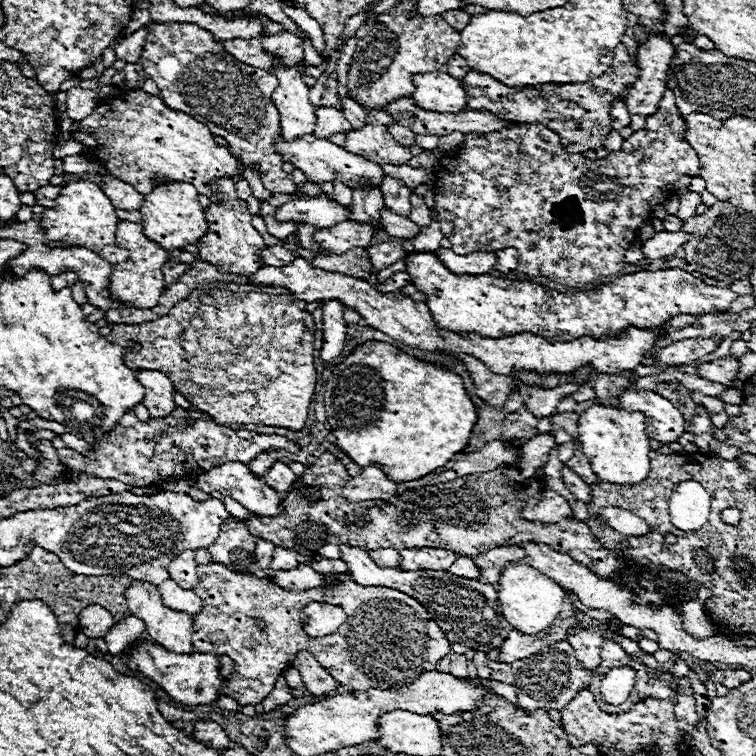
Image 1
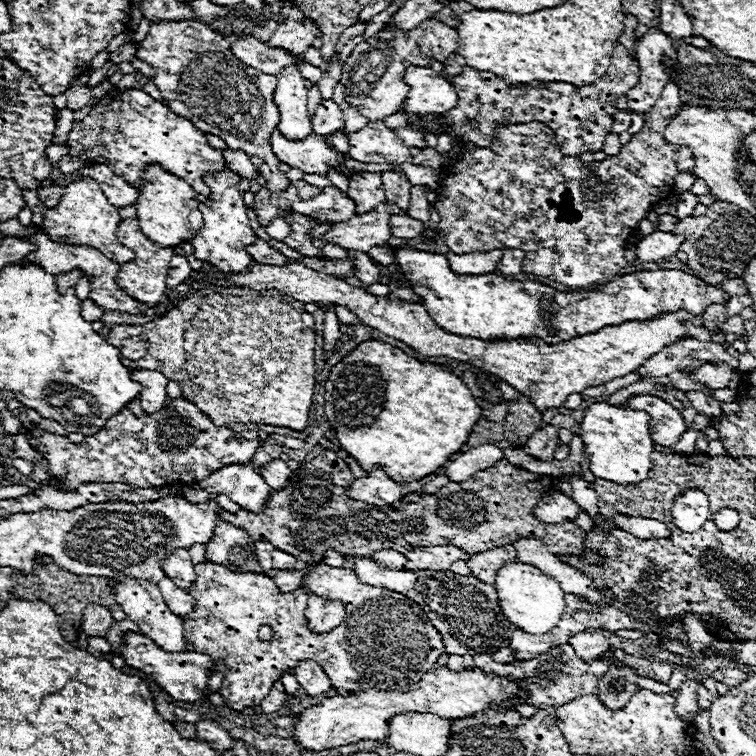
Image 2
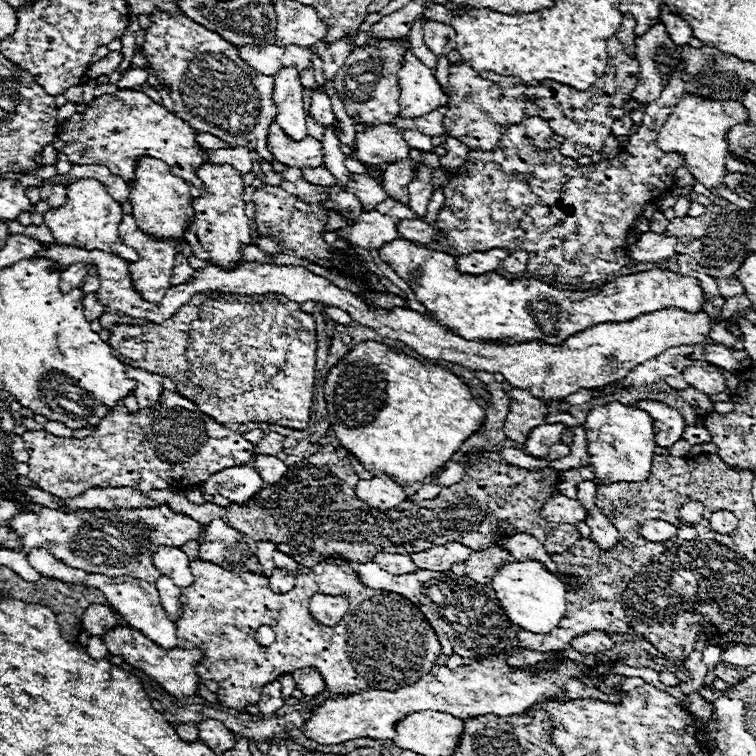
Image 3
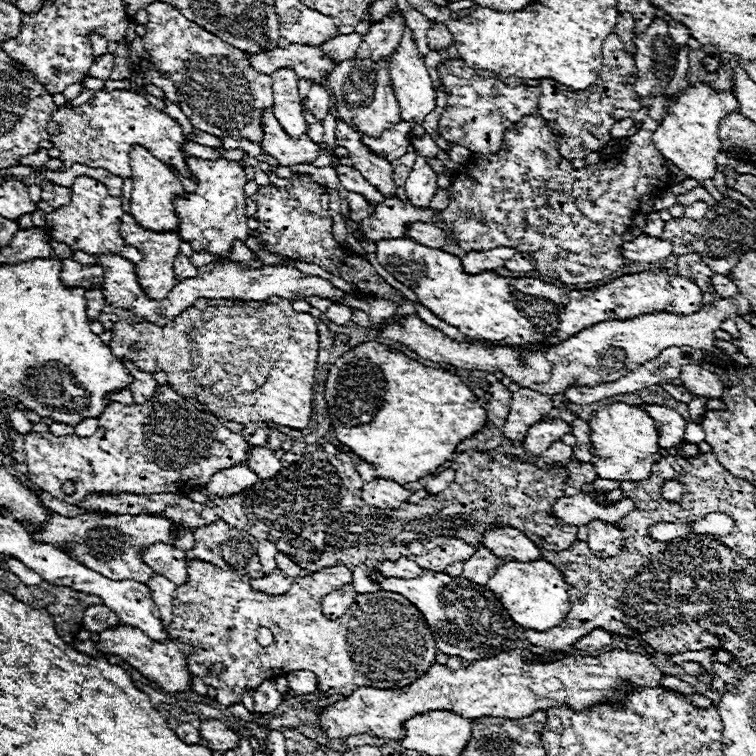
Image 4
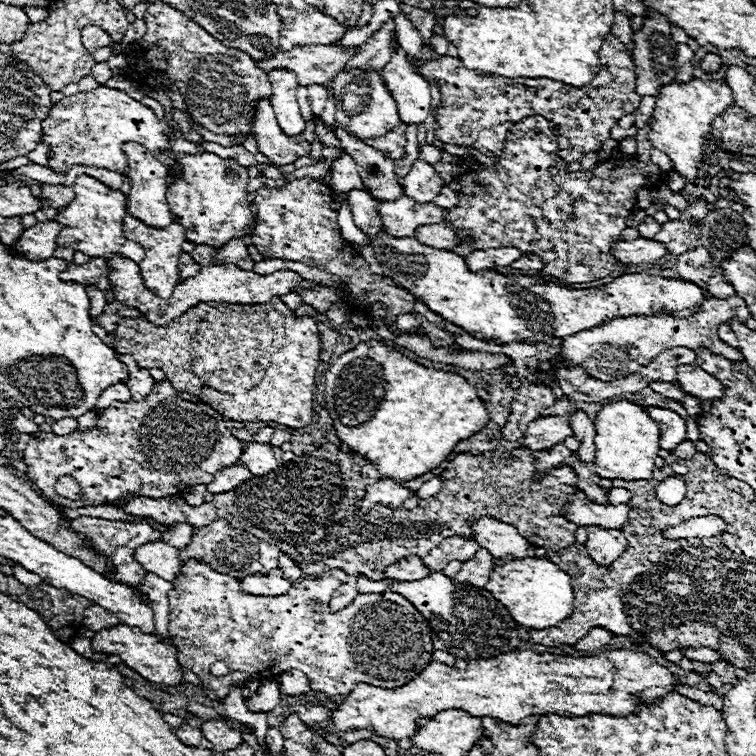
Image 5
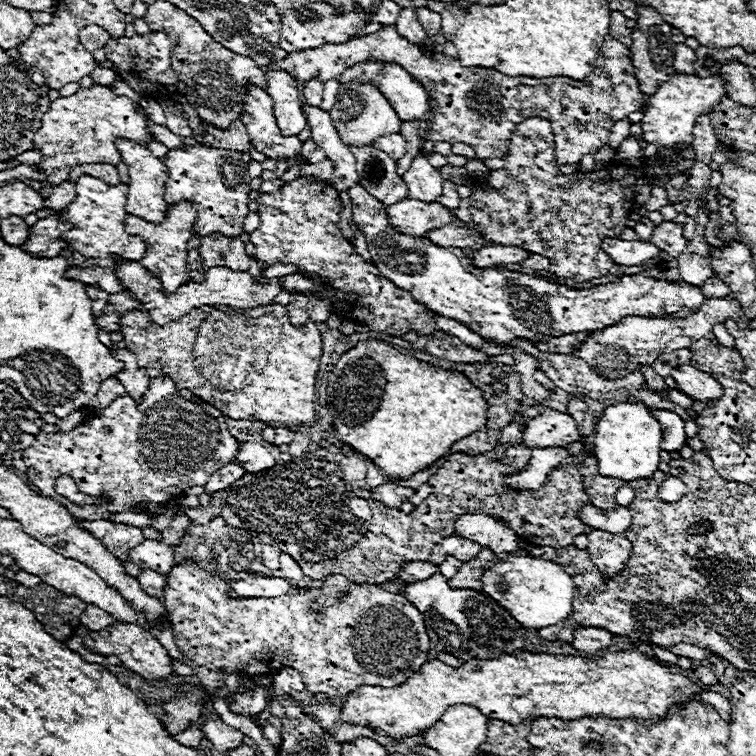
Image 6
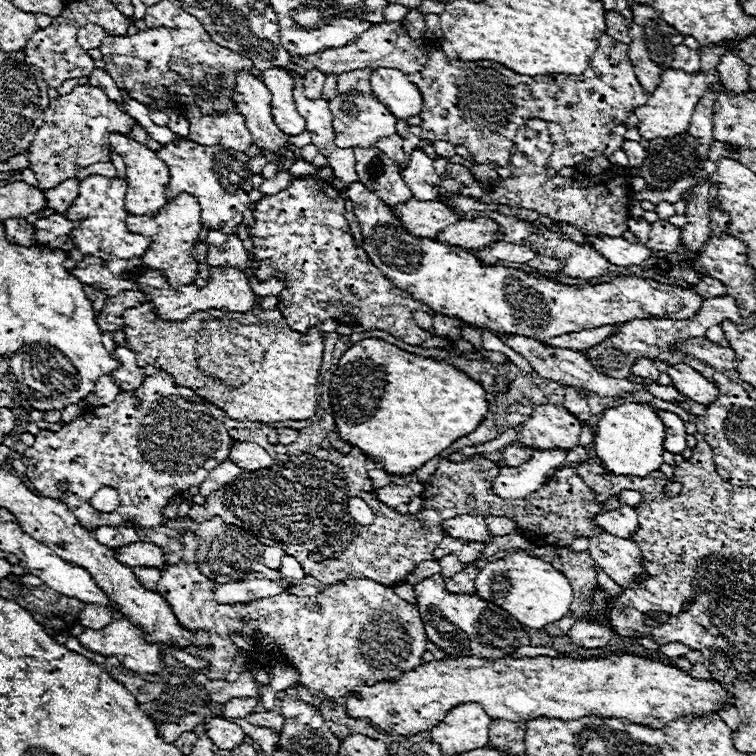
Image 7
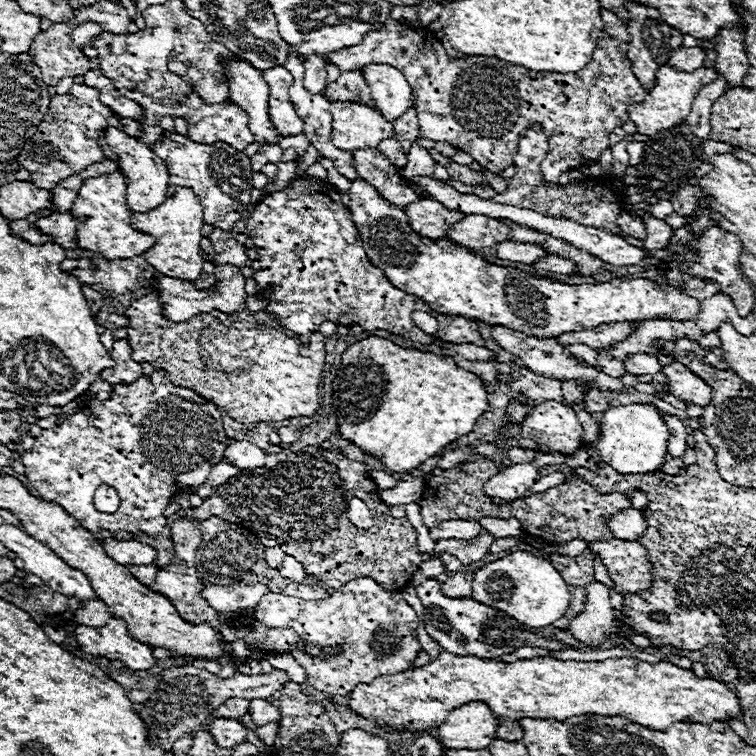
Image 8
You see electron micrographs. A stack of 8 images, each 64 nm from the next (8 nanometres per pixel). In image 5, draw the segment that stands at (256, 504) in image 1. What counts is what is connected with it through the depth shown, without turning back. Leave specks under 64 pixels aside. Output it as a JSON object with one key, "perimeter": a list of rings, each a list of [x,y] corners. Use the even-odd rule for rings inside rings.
{"perimeter":[[[234,464],[234,466],[226,466],[224,470],[218,470],[212,476],[212,482],[206,484],[206,488],[210,494],[220,494],[224,490],[236,488],[240,482],[246,482],[248,478],[252,478],[250,470],[244,468],[242,464]]]}

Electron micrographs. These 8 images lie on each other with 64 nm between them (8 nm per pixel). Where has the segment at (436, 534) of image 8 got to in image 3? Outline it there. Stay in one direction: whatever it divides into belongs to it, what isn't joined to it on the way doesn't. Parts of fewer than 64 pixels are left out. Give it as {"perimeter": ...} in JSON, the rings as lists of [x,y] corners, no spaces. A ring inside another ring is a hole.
{"perimeter":[[[520,532],[512,534],[512,536],[504,538],[504,540],[498,540],[496,546],[510,552],[510,556],[514,556],[516,560],[528,562],[528,560],[536,558],[538,562],[544,562],[544,566],[548,566],[548,570],[556,570],[556,574],[560,574],[558,566],[552,562],[552,558],[544,550],[544,546],[540,542],[536,542],[536,538],[532,538],[528,534],[520,534]]]}

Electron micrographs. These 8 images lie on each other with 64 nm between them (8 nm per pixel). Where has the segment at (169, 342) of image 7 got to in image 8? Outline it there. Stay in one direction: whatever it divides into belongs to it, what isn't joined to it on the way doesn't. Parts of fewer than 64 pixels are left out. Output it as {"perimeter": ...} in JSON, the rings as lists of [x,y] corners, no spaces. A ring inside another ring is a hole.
{"perimeter":[[[142,296],[134,300],[132,306],[124,312],[128,318],[128,342],[132,348],[132,358],[136,362],[150,362],[154,368],[166,370],[172,378],[172,384],[190,388],[208,402],[222,408],[230,418],[250,424],[250,422],[278,422],[294,416],[314,416],[318,410],[318,388],[324,374],[324,336],[314,332],[310,344],[302,346],[296,334],[280,326],[272,314],[238,310],[224,314],[212,310],[206,314],[196,314],[186,322],[172,322],[162,316],[162,302],[158,296]]]}

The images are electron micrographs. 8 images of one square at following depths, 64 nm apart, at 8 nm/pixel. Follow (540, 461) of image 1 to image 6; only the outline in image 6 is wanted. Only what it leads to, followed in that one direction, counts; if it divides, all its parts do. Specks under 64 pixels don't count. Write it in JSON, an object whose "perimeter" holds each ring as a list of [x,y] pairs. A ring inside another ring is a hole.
{"perimeter":[[[544,408],[536,418],[530,418],[524,432],[522,444],[528,448],[566,448],[580,440],[576,420],[552,408]]]}

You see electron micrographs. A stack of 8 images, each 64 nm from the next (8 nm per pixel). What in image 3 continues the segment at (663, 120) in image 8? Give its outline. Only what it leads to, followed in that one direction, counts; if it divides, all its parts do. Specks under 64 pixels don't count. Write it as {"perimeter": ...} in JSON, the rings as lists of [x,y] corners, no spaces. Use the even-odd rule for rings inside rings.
{"perimeter":[[[684,94],[682,100],[672,108],[672,114],[664,122],[664,126],[658,132],[656,144],[664,152],[676,152],[684,156],[684,168],[706,188],[714,188],[716,194],[744,210],[752,208],[752,202],[740,198],[738,194],[730,192],[724,184],[724,158],[728,154],[726,146],[726,130],[736,124],[736,122],[748,122],[746,110],[740,102],[736,100],[710,100],[704,96],[694,96],[694,94]]]}

